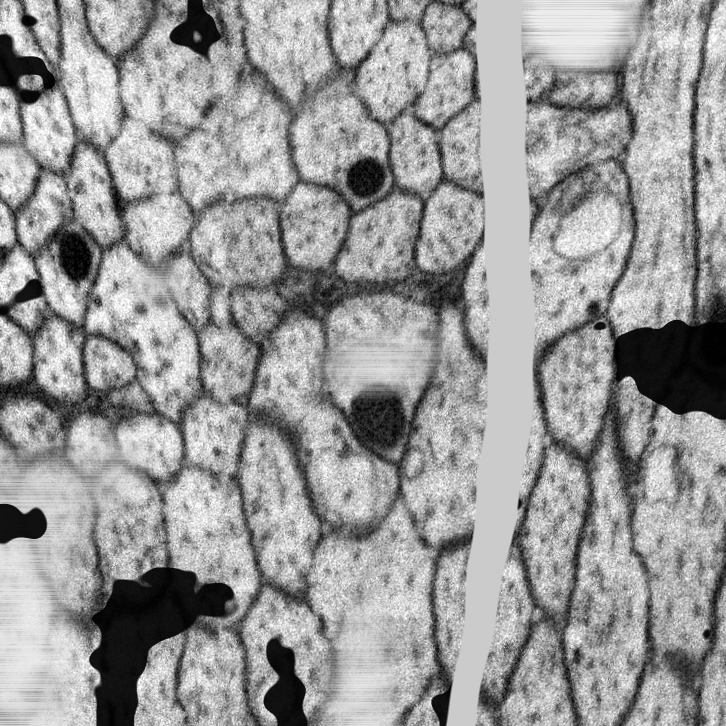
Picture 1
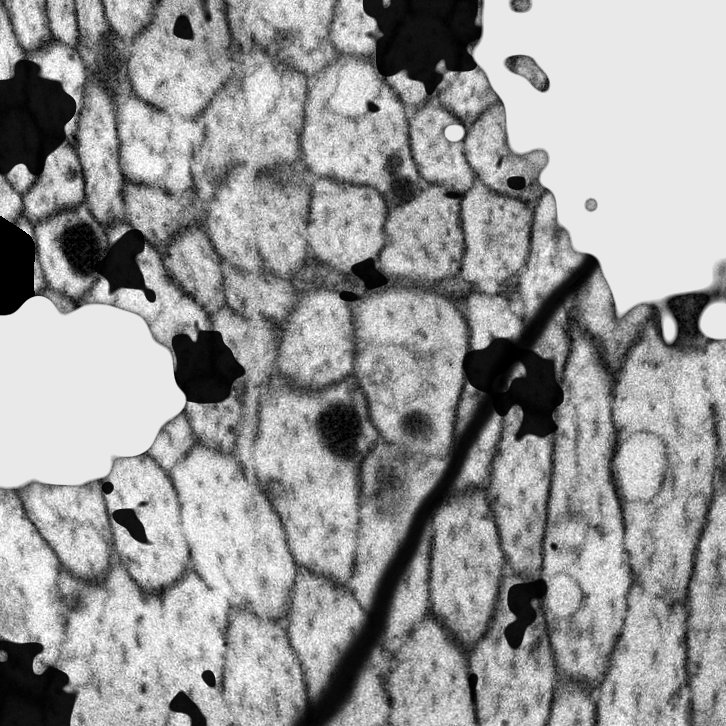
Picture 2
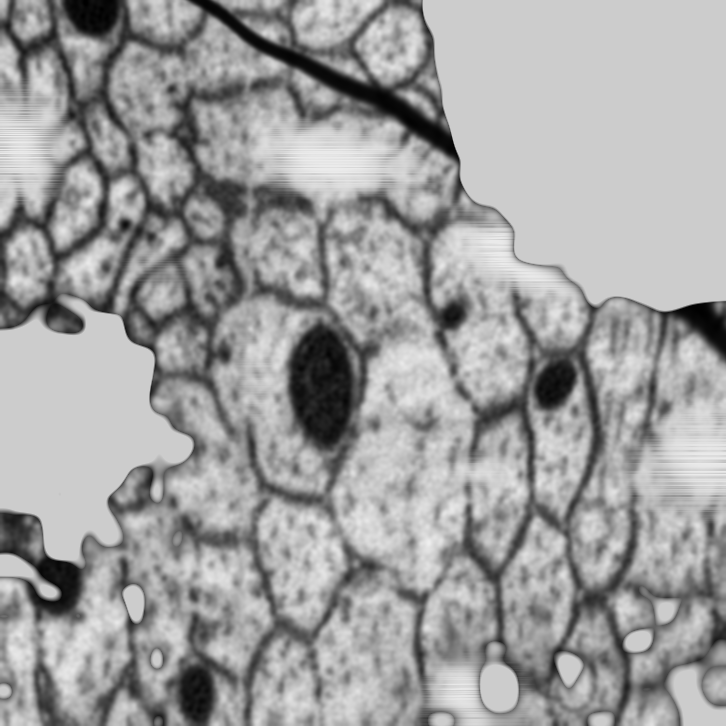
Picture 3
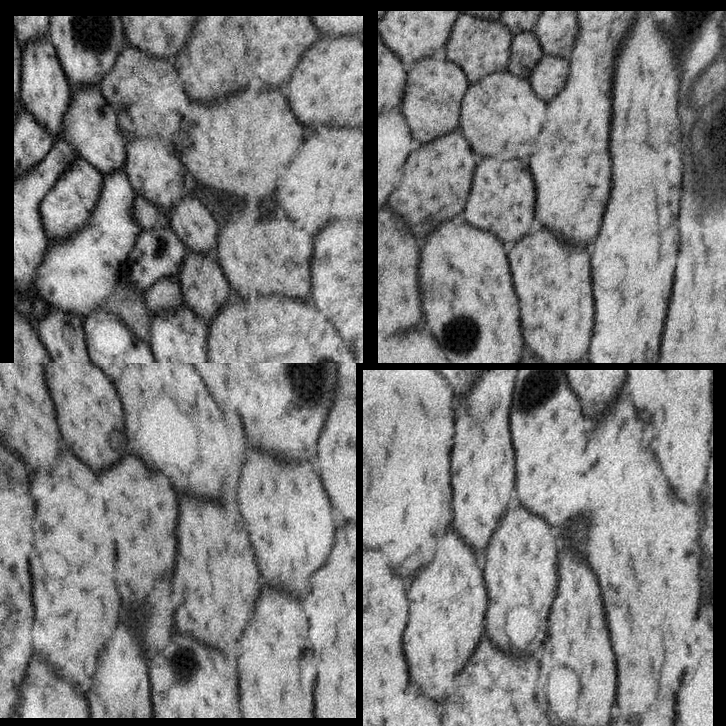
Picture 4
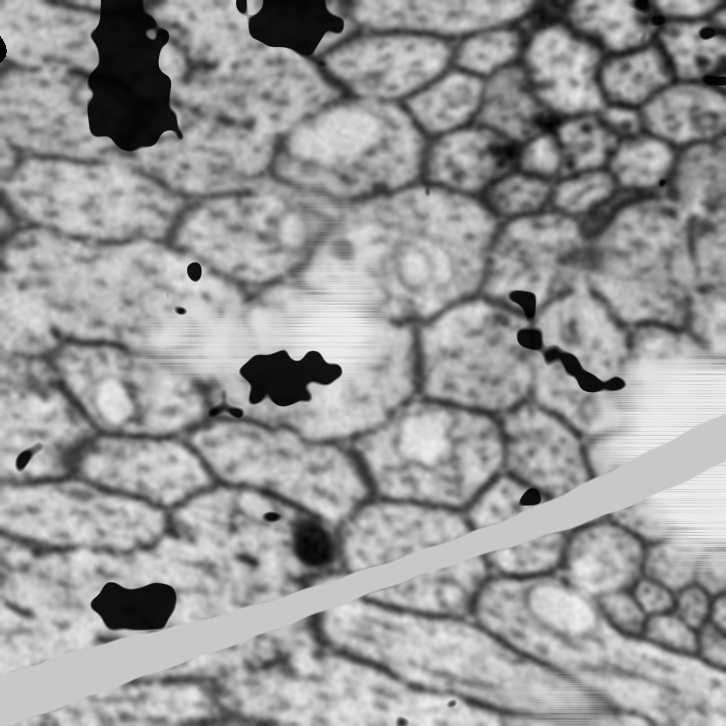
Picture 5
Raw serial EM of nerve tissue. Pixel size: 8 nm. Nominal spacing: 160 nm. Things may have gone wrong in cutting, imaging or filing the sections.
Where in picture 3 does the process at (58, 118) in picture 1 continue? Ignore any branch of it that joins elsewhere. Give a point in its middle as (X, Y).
(30, 20)

